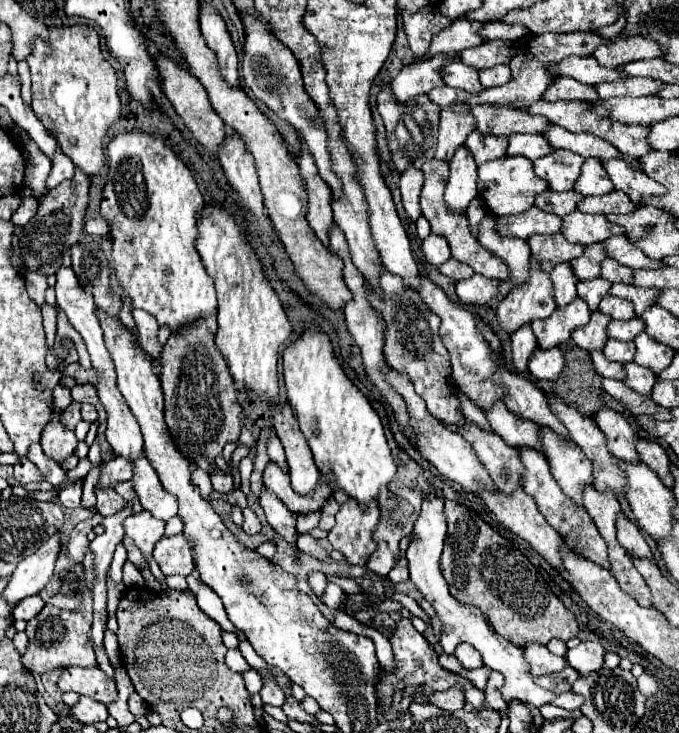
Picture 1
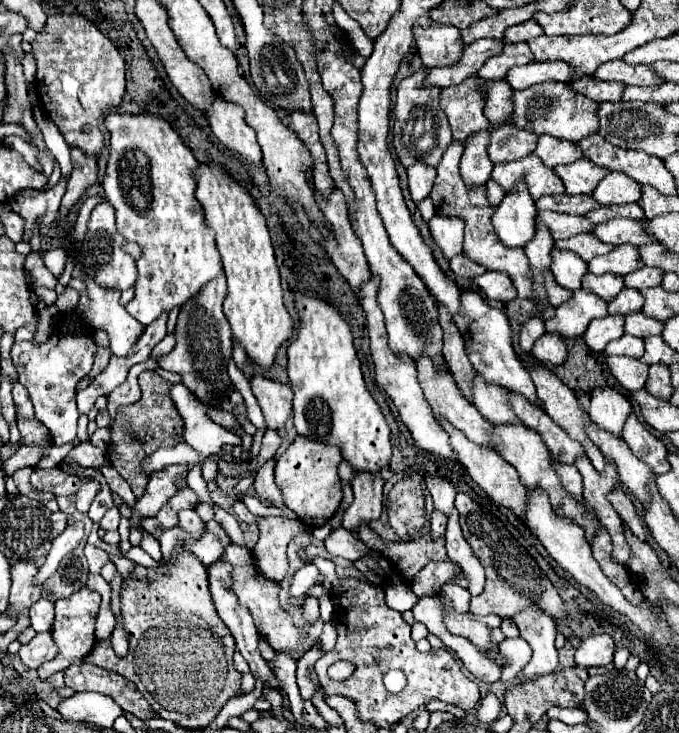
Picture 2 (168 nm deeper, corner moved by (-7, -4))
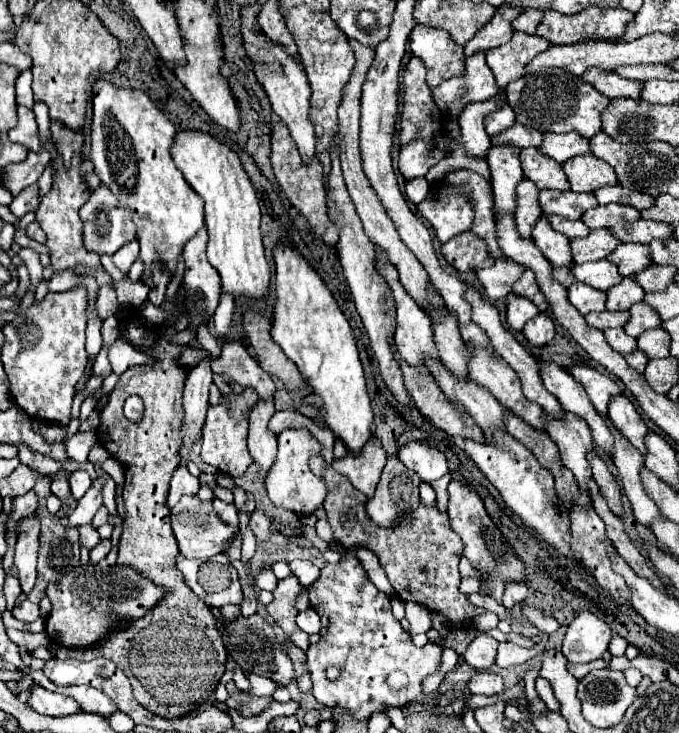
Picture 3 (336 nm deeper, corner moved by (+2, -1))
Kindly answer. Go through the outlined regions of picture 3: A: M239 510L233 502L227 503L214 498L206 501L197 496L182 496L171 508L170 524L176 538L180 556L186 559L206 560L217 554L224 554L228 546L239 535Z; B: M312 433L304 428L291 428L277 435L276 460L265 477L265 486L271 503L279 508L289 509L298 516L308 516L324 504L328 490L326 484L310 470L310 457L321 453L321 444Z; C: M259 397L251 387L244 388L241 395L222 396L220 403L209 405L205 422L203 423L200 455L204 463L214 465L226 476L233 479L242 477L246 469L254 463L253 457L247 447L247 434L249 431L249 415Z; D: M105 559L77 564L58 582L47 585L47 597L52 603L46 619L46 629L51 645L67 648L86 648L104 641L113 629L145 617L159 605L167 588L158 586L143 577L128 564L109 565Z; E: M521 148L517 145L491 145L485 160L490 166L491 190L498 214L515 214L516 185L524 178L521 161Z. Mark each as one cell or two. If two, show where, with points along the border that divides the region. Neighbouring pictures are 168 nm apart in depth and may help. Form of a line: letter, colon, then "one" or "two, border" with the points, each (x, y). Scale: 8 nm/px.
A: two, border (213, 500), (212, 505), (218, 515), (230, 525), (237, 527)
B: one
C: one
D: one
E: one

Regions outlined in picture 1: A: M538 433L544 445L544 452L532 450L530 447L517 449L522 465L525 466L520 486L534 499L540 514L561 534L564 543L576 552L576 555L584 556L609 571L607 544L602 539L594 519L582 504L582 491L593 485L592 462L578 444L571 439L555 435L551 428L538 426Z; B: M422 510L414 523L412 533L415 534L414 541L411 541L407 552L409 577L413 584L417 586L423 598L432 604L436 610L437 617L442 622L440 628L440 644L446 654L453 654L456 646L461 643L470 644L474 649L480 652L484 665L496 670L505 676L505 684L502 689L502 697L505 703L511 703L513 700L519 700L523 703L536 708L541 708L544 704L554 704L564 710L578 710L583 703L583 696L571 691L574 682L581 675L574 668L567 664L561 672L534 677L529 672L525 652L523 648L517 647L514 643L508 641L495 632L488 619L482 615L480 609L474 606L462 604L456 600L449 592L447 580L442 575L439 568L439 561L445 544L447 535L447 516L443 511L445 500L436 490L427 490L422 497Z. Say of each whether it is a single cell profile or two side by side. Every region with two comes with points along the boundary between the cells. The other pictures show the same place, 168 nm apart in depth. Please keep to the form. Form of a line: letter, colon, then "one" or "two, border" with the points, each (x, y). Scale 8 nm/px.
A: two, border (544, 452), (549, 471), (559, 487), (582, 507)
B: two, border (536, 677), (536, 683), (549, 691), (570, 691)

